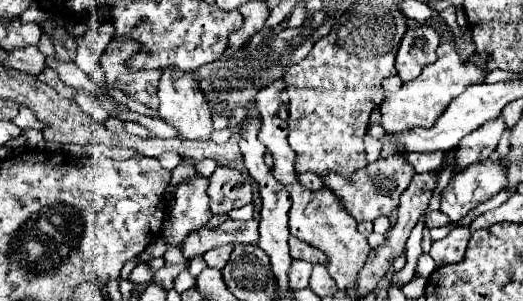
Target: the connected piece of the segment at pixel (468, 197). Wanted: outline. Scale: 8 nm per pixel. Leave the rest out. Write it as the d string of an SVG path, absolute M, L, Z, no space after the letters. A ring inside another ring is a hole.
M501 160L471 164L471 168L453 174L449 186L441 192L441 212L445 212L451 222L459 222L469 210L493 198L507 184L507 166Z

